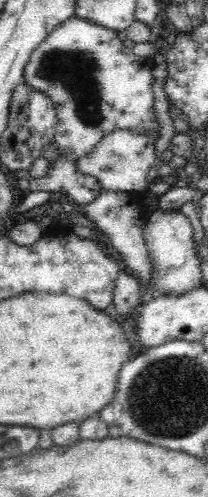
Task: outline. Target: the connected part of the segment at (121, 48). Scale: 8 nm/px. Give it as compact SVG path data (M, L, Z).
M75 16L55 27L55 30L35 48L23 67L22 81L53 101L57 114L54 143L58 145L60 155L65 155L65 159L77 162L92 154L103 136L124 129L137 133L145 131L159 137L160 126L155 117L152 84L139 84L141 80L149 80L141 76L145 59L125 47L114 30Z

